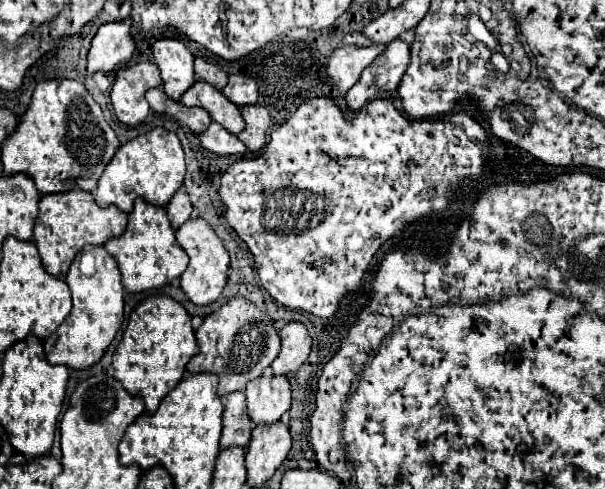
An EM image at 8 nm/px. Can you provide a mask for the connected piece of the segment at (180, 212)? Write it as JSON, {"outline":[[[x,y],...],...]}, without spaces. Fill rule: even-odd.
{"outline":[[[177,190],[167,204],[167,214],[169,214],[171,226],[179,228],[191,216],[191,210],[193,210],[193,206],[191,206],[189,194],[183,190]]]}

